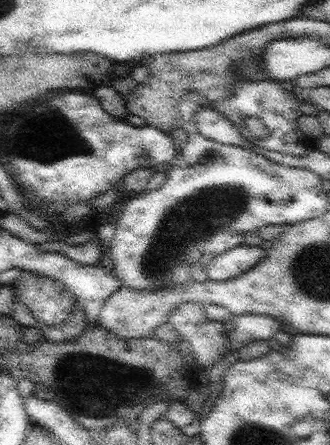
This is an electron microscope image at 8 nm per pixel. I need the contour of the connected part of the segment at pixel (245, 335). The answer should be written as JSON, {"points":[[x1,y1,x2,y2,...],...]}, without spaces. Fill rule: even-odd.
{"points":[[244,314,235,317,236,326,234,329,226,332,230,348,228,353,242,349,244,345,248,345,259,339,273,339,279,331,284,332,284,324,270,315,262,314]]}

